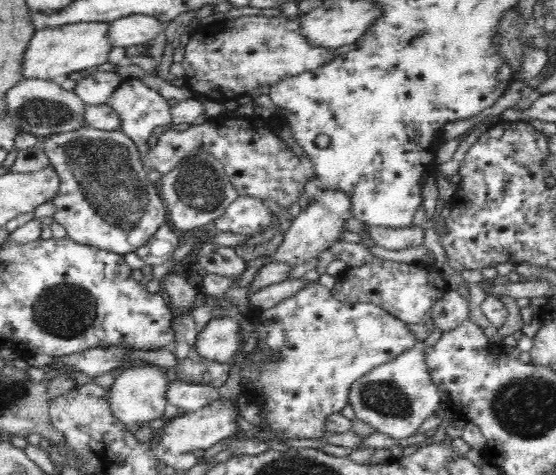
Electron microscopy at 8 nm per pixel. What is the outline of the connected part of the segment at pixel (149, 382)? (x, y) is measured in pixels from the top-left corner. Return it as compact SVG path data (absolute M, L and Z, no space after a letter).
M148 363L145 366L126 369L116 377L109 390L112 415L128 425L163 418L165 407L168 404L166 401L168 383L168 378L159 366Z

